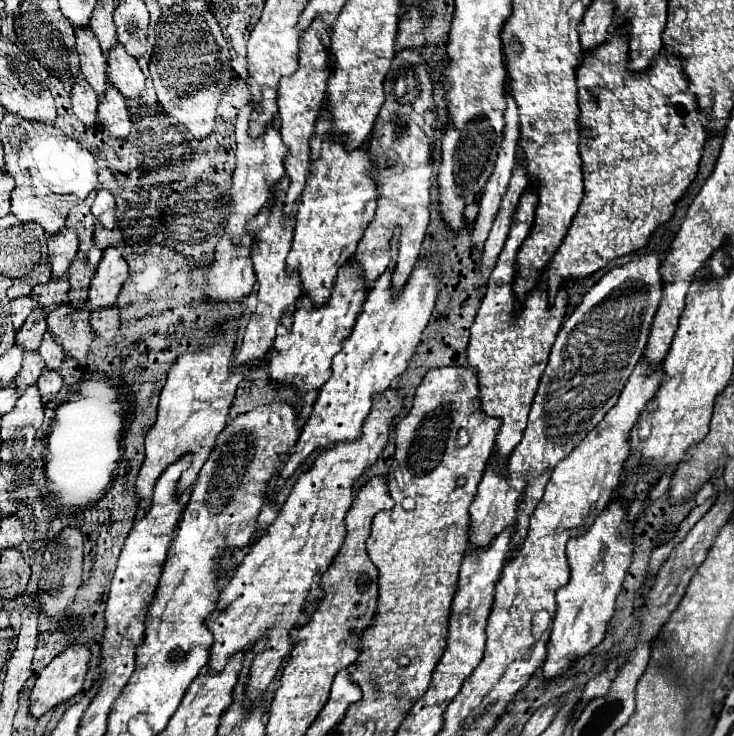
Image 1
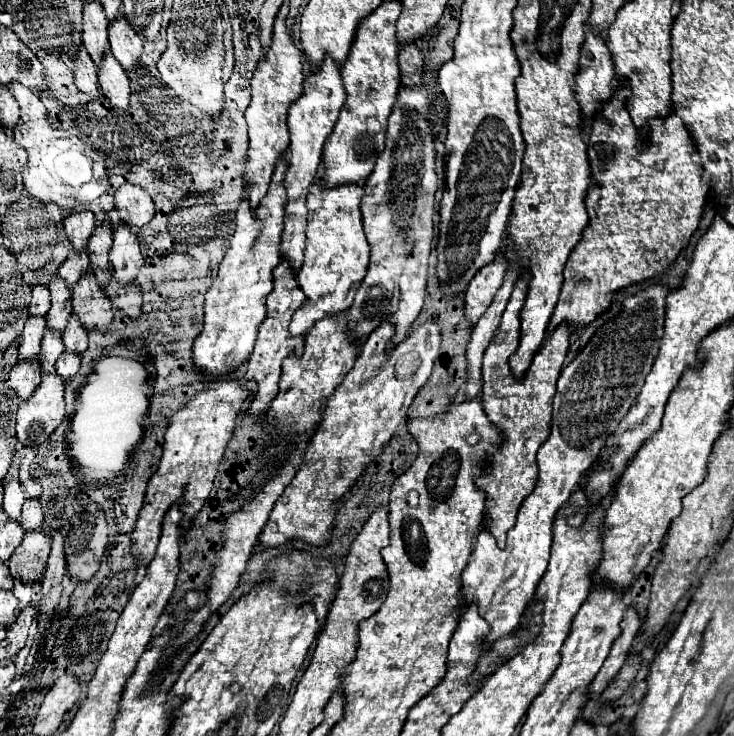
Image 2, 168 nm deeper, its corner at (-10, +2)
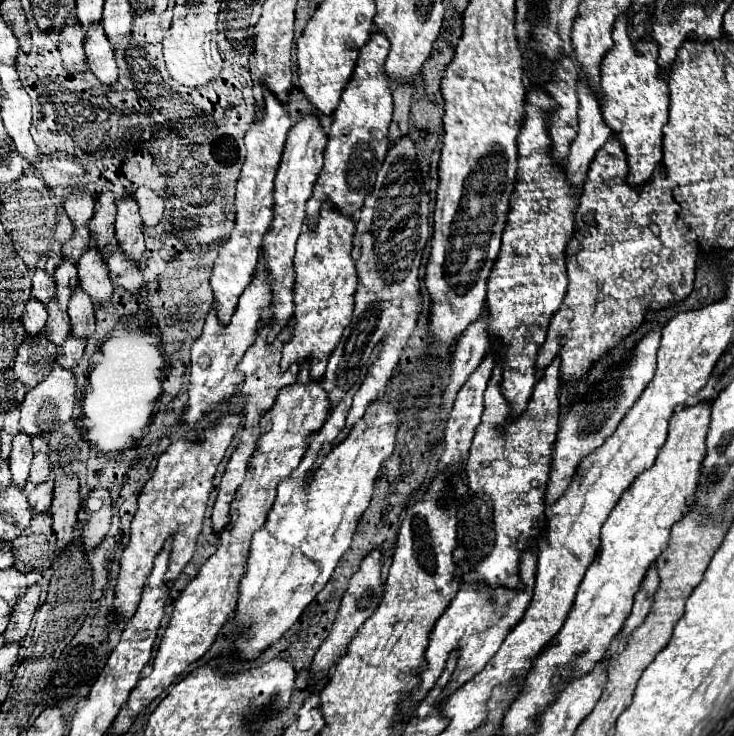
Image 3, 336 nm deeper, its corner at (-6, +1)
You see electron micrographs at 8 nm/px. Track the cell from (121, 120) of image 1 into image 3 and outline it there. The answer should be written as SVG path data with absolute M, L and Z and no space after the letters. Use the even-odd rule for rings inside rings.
M91 26L85 34L85 54L91 72L103 82L113 84L117 80L117 64L113 56L113 48L103 34L103 26Z

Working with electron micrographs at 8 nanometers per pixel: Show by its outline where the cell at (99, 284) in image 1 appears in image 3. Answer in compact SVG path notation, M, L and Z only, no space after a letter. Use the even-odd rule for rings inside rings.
M129 194L119 200L117 204L117 222L115 222L115 234L119 240L119 246L123 252L139 260L145 252L145 240L143 240L143 220L139 214L139 206L135 198Z

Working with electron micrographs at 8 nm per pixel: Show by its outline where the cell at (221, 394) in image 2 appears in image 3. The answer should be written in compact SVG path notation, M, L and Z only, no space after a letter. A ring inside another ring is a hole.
M237 414L223 416L217 426L205 430L201 442L173 442L165 454L161 454L155 474L143 486L139 494L139 508L131 522L131 540L121 556L121 572L115 586L115 602L111 606L115 620L131 620L137 610L145 580L151 574L153 558L161 552L167 538L173 538L173 550L169 558L169 572L165 582L175 582L187 562L193 558L195 540L201 532L203 514L213 490L213 476L223 460L239 426Z

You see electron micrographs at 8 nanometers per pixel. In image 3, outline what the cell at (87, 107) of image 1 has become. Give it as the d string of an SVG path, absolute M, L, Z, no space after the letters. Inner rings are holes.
M80 25L63 28L59 35L58 48L69 72L77 72L85 66L84 33Z

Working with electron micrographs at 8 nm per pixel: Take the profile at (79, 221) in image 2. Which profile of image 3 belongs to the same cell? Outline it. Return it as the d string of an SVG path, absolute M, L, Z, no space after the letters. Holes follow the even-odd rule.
M87 190L71 192L65 198L65 212L69 214L73 226L87 224L91 220L93 206L95 206L95 200L93 200L93 196Z

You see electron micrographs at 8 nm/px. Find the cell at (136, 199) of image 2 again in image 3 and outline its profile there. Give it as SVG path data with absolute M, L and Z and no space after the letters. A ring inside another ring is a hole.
M139 188L135 192L135 200L139 202L141 208L141 218L145 226L157 226L163 218L165 202L159 194L155 194L151 188Z

